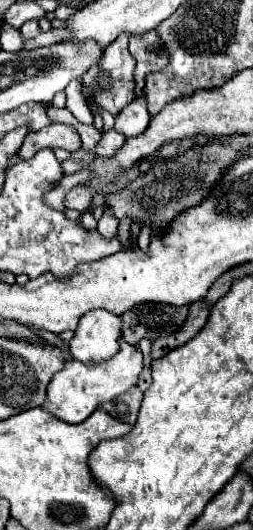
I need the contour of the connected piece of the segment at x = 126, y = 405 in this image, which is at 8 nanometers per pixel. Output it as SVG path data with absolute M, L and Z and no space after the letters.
M132 386L128 392L116 396L110 402L102 404L102 410L106 410L112 418L122 420L122 422L130 422L134 424L138 418L138 410L140 410L140 402L142 402L142 390L138 386Z

